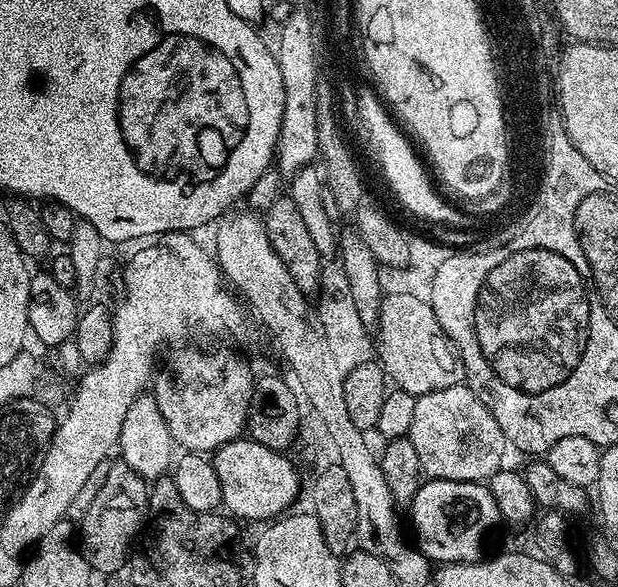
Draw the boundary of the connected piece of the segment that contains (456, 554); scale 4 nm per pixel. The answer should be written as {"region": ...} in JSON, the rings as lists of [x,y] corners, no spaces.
{"region":[[[426,480],[419,487],[411,506],[413,529],[417,532],[416,548],[421,550],[433,563],[454,565],[468,561],[480,561],[486,552],[485,544],[493,537],[501,521],[501,512],[491,495],[488,484],[476,481],[435,481]]]}

